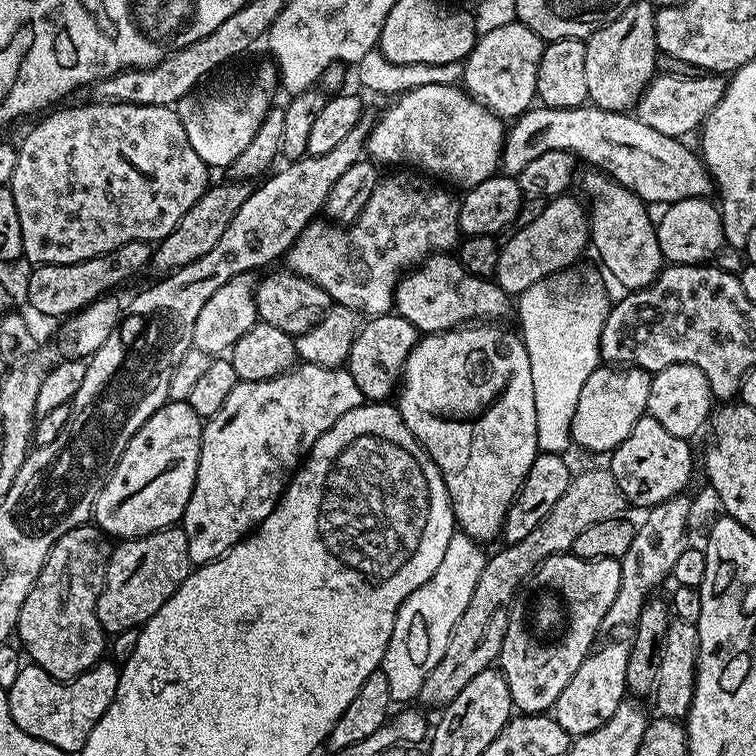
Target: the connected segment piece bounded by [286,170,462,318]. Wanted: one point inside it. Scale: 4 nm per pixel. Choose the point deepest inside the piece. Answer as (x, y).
(408, 219)

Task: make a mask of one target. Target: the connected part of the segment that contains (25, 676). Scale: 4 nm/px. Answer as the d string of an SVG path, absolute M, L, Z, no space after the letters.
M108 658L101 659L89 672L67 682L55 680L37 664L29 663L21 667L18 678L14 678L14 686L6 689L10 714L26 734L50 742L50 746L58 746L58 750L66 754L76 754L84 747L90 730L94 730L112 704L119 681L120 668Z

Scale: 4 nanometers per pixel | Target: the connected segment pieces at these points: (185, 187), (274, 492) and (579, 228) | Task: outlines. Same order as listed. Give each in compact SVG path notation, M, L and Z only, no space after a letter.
M87 102L78 108L66 108L62 112L60 110L51 111L46 120L41 124L36 124L24 136L24 141L18 144L16 148L16 166L12 175L11 190L14 198L14 206L18 210L18 226L22 226L22 250L24 251L23 259L29 260L29 265L38 264L73 264L74 262L82 262L86 258L98 258L102 254L106 254L110 250L118 250L118 246L126 246L126 242L138 242L139 240L147 240L149 242L159 242L165 240L178 226L178 222L182 222L182 214L186 214L186 210L190 210L190 206L194 206L194 202L198 202L198 198L202 198L202 194L210 187L210 168L204 164L202 158L198 156L197 151L191 146L190 140L186 136L186 130L183 129L182 122L179 120L179 114L176 113L175 107L172 106L142 106L141 104L113 104L111 102Z
M300 362L289 372L269 380L239 381L234 390L230 390L230 398L226 398L222 410L203 421L198 474L182 521L188 539L189 561L196 566L208 564L219 556L225 556L235 544L255 532L275 510L288 481L295 476L306 454L311 452L314 442L318 442L318 438L322 438L322 434L326 434L342 414L350 414L350 410L362 403L365 403L364 396L344 366L327 368Z
M572 194L549 199L542 214L538 214L530 226L517 227L511 233L513 236L501 243L494 277L497 286L510 294L519 294L540 280L547 280L568 270L583 254L584 247L587 249L590 244L589 213L581 204Z

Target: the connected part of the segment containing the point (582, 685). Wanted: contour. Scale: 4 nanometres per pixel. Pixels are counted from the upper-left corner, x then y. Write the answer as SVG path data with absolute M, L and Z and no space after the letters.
M608 644L605 648L599 648L584 659L582 666L578 666L578 674L566 682L566 690L558 694L556 703L550 709L552 719L573 738L598 730L598 726L606 723L614 710L618 710L618 706L626 700L629 645Z

